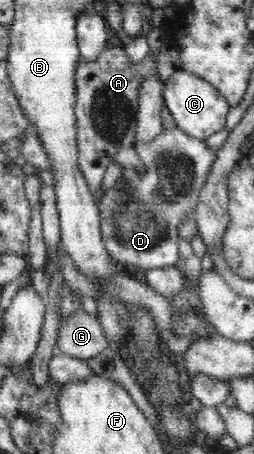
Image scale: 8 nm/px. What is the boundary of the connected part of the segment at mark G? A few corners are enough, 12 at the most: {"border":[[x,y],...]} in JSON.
{"border":[[83,309],[59,326],[55,349],[86,361],[110,345]]}

